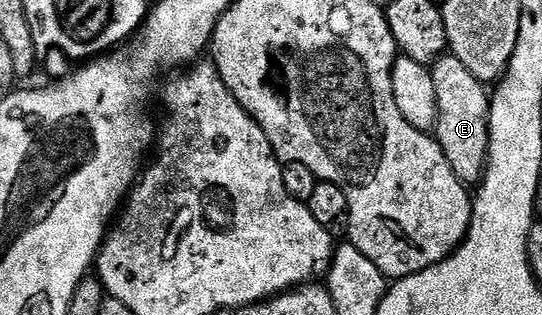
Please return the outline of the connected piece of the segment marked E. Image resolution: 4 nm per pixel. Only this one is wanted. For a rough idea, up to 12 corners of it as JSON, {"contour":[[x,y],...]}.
{"contour":[[450,54],[430,65],[433,135],[462,184],[478,185],[491,137],[488,85]]}

